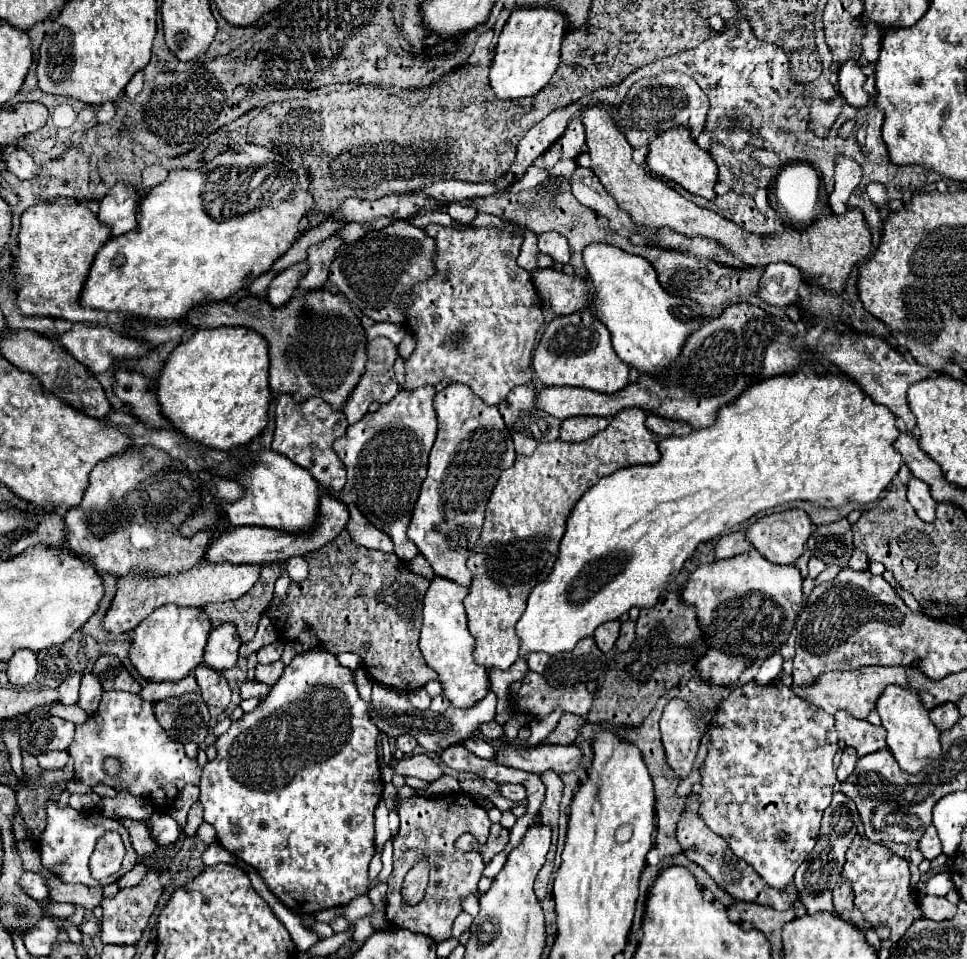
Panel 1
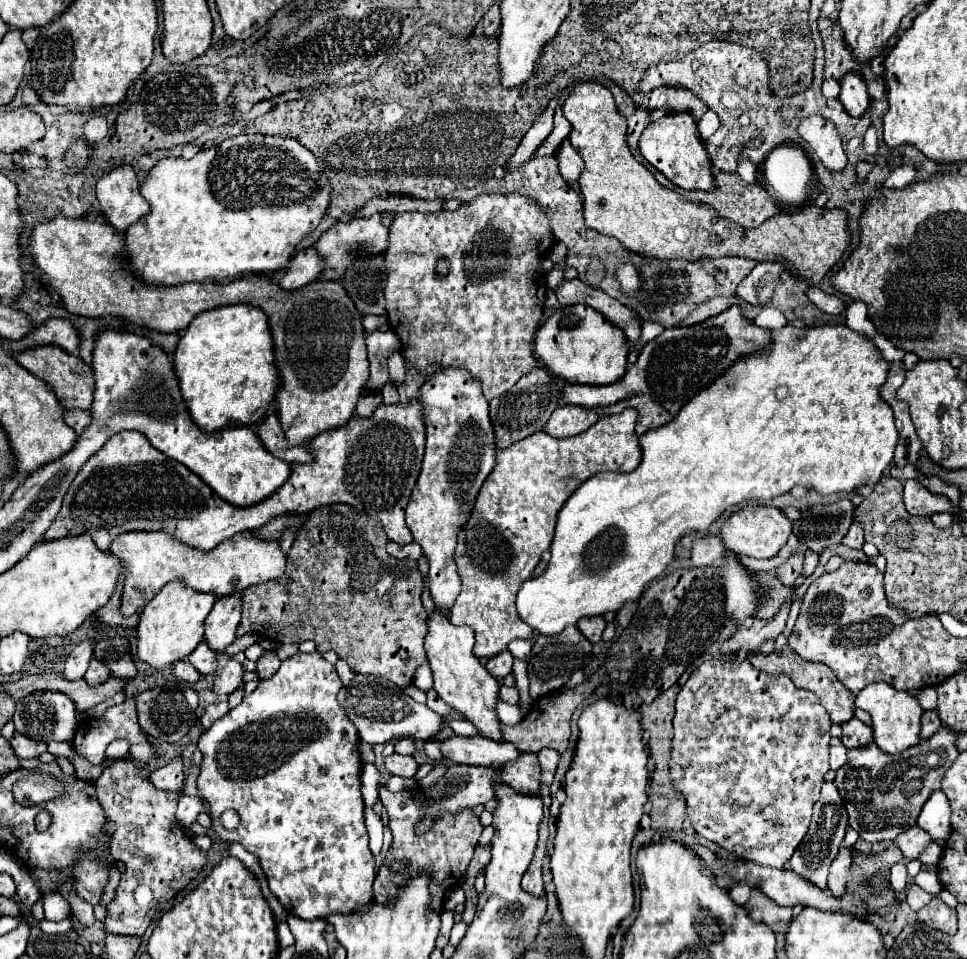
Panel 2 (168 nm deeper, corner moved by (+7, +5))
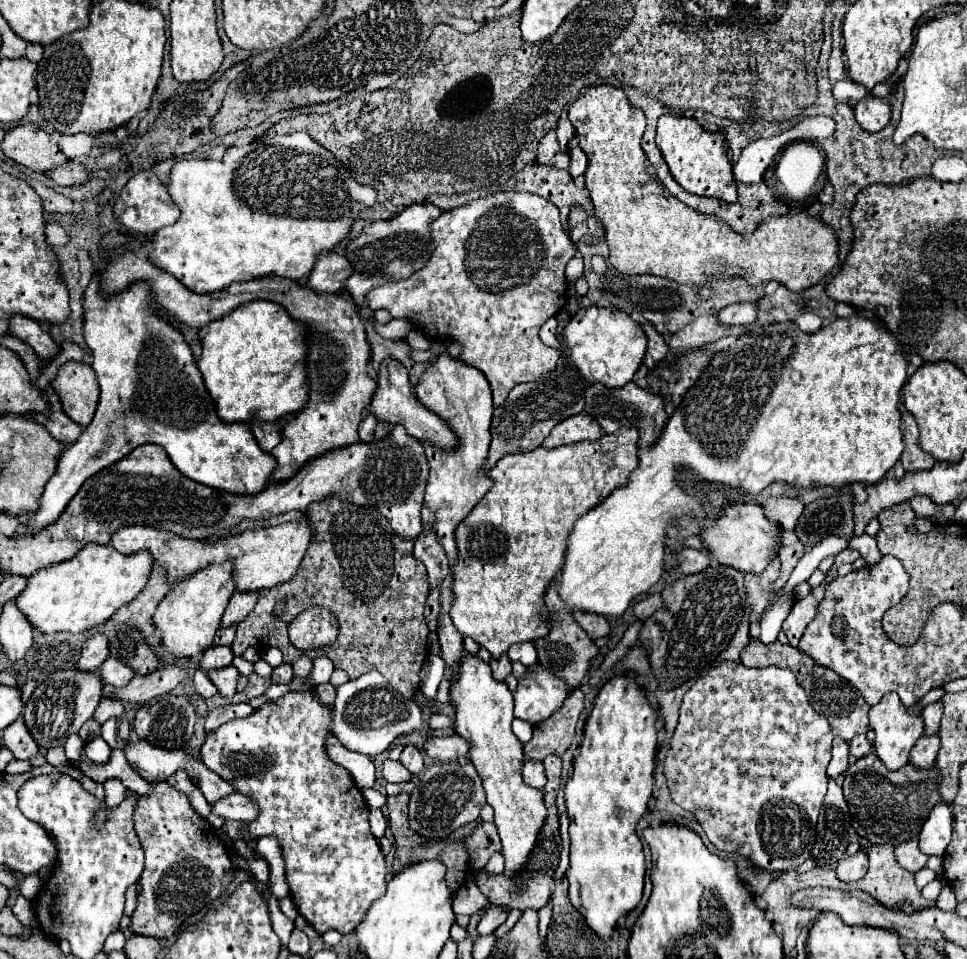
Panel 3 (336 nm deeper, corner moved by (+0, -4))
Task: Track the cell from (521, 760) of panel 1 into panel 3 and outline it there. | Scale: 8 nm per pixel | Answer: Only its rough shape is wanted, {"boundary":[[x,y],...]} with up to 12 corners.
{"boundary":[[461,736],[427,740],[425,750],[437,762],[469,760],[471,744]]}

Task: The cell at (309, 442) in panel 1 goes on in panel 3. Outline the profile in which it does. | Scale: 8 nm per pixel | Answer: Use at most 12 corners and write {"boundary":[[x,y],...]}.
{"boundary":[[275,422],[253,424],[261,450],[271,452],[281,442]]}

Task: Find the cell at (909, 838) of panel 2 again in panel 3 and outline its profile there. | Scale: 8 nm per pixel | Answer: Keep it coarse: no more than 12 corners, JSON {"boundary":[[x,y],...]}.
{"boundary":[[917,838],[895,846],[901,868],[913,874],[927,864]]}

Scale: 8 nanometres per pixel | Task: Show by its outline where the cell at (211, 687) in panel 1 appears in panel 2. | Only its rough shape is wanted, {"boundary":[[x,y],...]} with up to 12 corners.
{"boundary":[[202,641],[188,661],[202,673],[216,673],[216,651]]}

